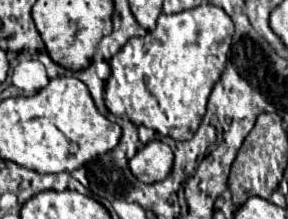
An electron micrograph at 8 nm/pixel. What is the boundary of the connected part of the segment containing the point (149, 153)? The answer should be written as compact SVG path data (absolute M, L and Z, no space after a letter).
M151 141L143 145L135 153L135 157L129 159L129 169L141 183L155 183L165 179L171 171L171 165L173 165L173 153L169 145L161 141Z

